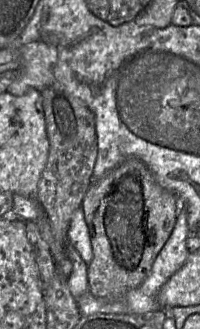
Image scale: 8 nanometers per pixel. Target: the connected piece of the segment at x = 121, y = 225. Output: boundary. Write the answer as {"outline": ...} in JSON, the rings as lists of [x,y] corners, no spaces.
{"outline":[[[132,157],[107,172],[102,178],[93,181],[81,206],[89,229],[93,252],[87,270],[89,292],[106,301],[120,300],[148,277],[158,253],[172,233],[181,202],[174,193],[157,183],[141,160]]]}

